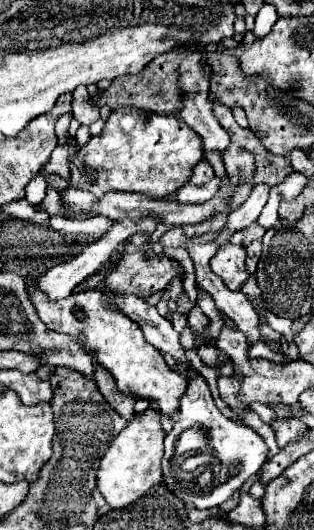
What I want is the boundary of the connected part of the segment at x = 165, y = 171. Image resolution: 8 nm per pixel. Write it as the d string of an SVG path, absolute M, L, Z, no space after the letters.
M114 109L106 121L104 131L98 137L92 137L82 151L76 151L70 165L70 183L94 193L96 197L112 189L140 191L140 193L148 193L150 197L168 197L190 179L192 169L202 159L204 153L202 153L200 135L178 117L164 117L140 109Z

